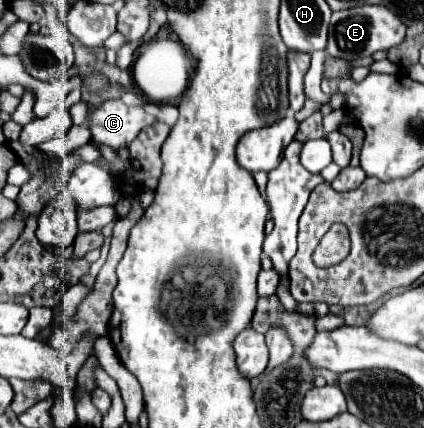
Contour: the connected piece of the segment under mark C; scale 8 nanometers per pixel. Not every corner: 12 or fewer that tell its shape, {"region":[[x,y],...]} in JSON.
{"region":[[109,99],[89,113],[93,141],[129,145],[157,117]]}

